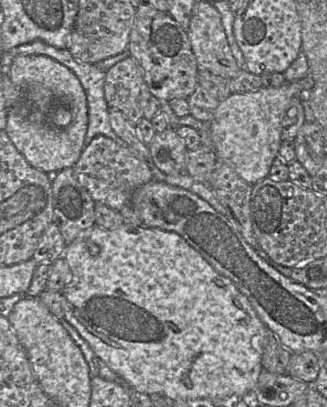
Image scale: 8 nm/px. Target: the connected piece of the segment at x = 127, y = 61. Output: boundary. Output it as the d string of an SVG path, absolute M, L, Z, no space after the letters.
M129 56L106 71L104 97L109 108L122 112L134 126L144 117L152 95L136 60Z

